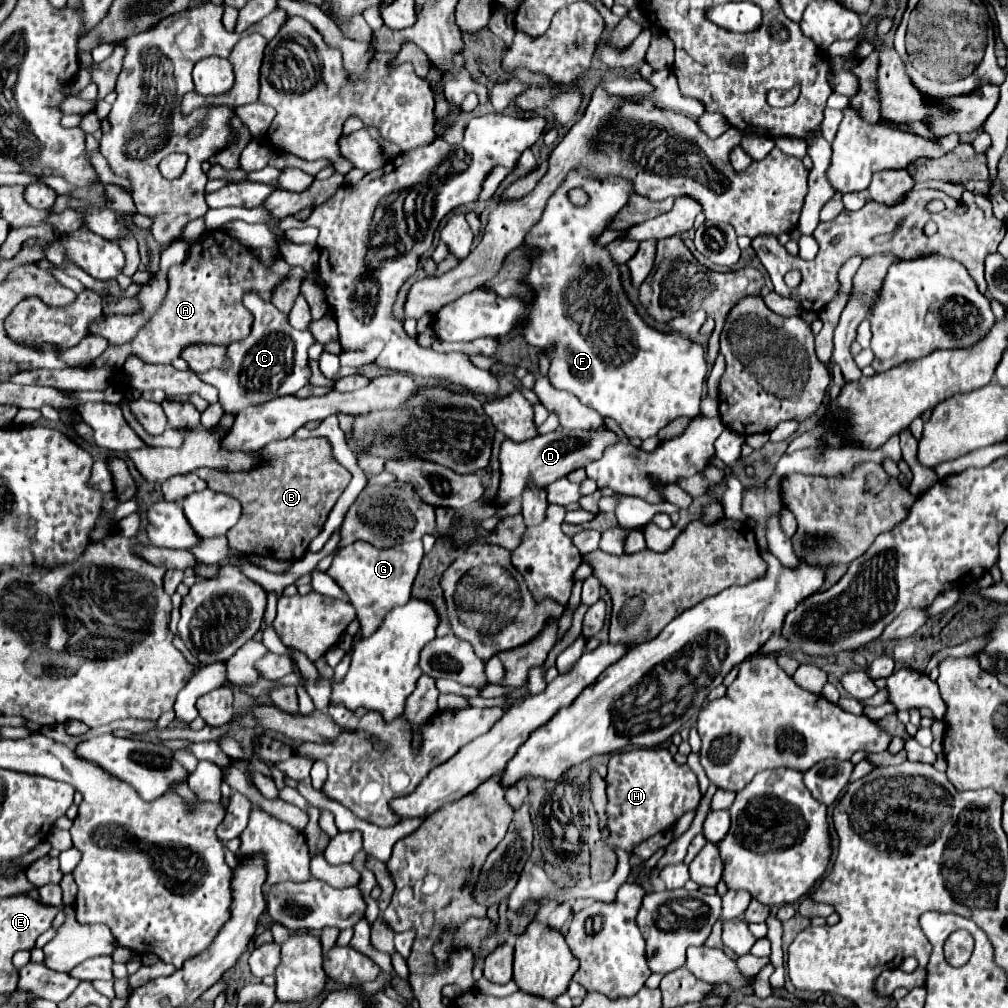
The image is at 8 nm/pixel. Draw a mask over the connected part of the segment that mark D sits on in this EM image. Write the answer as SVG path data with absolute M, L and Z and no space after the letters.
M602 425L596 431L566 431L566 429L558 427L556 431L552 431L548 435L538 435L530 441L522 441L522 443L514 443L514 441L506 439L502 443L502 451L500 451L500 463L502 463L500 499L510 501L510 499L520 497L520 493L528 485L528 479L532 479L534 485L550 485L556 479L562 479L568 473L600 459L604 449L618 441L620 441L620 437L606 425Z

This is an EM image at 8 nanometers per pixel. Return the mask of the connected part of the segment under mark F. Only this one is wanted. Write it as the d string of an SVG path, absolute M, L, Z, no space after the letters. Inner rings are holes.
M580 167L572 169L558 191L548 199L542 219L526 235L522 249L530 259L530 269L524 277L524 283L534 289L532 299L520 297L494 297L480 289L452 301L436 313L434 333L444 341L472 341L478 337L502 339L522 323L522 337L532 347L552 349L548 379L556 389L570 391L584 405L600 413L602 417L614 419L626 437L648 439L658 435L676 417L696 417L700 411L700 397L704 391L704 381L708 365L704 359L704 347L698 341L692 341L686 335L660 333L648 327L638 315L620 283L620 267L610 257L610 253L596 243L614 215L628 203L628 197L634 193L634 187L624 177L594 177L590 169ZM570 189L584 189L588 193L588 203L584 207L574 207L568 201Z

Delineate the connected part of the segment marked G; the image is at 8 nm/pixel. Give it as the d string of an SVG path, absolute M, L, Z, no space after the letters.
M356 541L334 555L334 561L326 573L346 591L352 607L356 609L362 627L362 637L372 635L372 629L376 629L376 621L380 621L380 617L384 617L388 609L410 601L410 589L418 573L420 561L422 541L408 542L408 549L406 547L404 553L396 549L378 549L368 543Z

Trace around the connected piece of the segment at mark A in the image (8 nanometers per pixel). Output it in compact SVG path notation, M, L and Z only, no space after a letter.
M206 231L200 243L190 247L186 261L170 267L166 299L138 331L138 337L132 343L110 345L96 361L90 363L90 367L120 371L124 361L132 355L138 355L146 363L168 365L172 359L180 357L180 349L184 349L184 345L214 343L228 347L230 343L244 339L252 327L252 315L244 309L242 295L256 289L256 293L264 293L270 301L272 289L286 277L288 271L290 265L282 259L276 259L272 269L268 269L226 233Z

